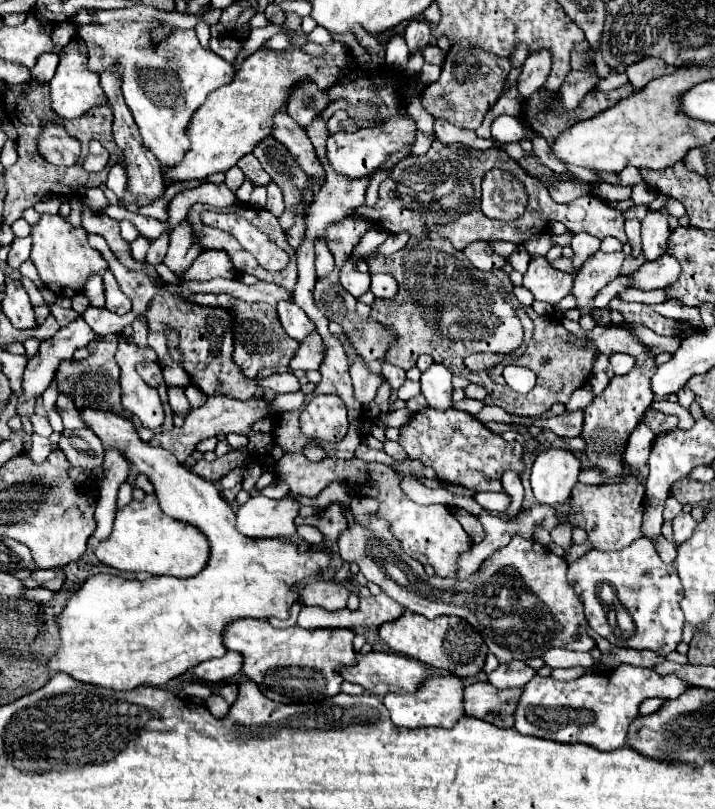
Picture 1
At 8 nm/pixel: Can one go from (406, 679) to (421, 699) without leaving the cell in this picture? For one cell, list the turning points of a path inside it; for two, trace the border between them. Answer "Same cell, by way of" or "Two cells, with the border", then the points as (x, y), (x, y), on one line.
Two cells, with the border (382, 698), (383, 695), (387, 694), (387, 691), (415, 692), (419, 683), (422, 683), (423, 679), (426, 679), (427, 675), (432, 673), (432, 670)

